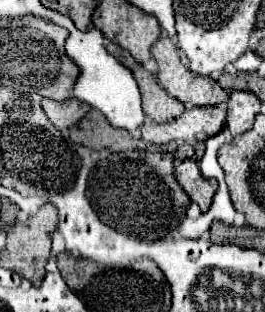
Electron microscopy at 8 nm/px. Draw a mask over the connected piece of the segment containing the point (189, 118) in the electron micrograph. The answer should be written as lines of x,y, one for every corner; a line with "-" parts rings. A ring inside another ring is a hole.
194,107
190,111
184,111
172,123
144,121
140,131
142,131
142,141
156,145
170,141
206,141
224,127
224,121
226,121
226,109

